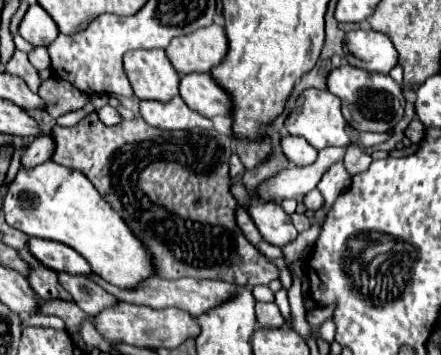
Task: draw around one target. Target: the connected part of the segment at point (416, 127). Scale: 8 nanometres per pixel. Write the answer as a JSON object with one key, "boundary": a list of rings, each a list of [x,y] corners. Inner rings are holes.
{"boundary":[[[414,117],[414,119],[410,121],[410,125],[406,127],[404,135],[406,135],[412,143],[418,143],[418,141],[424,137],[424,125],[420,123],[420,119],[418,119],[418,117]]]}

